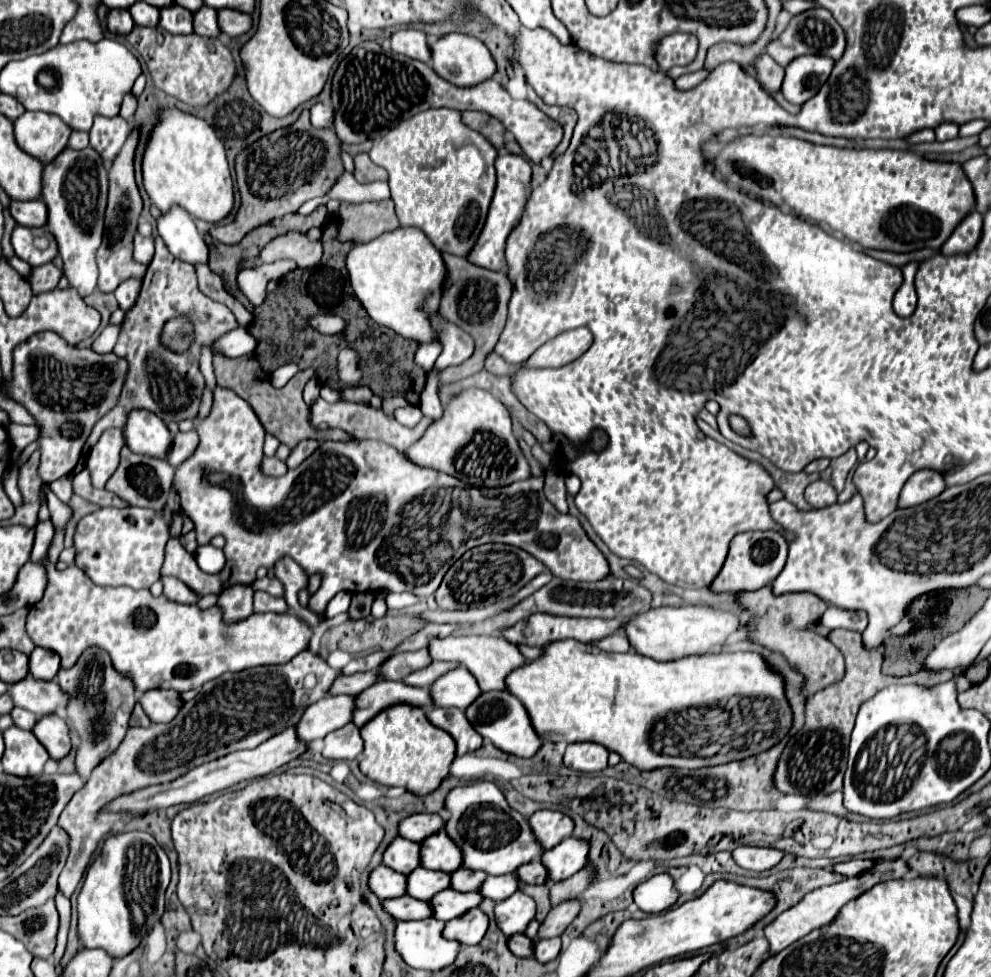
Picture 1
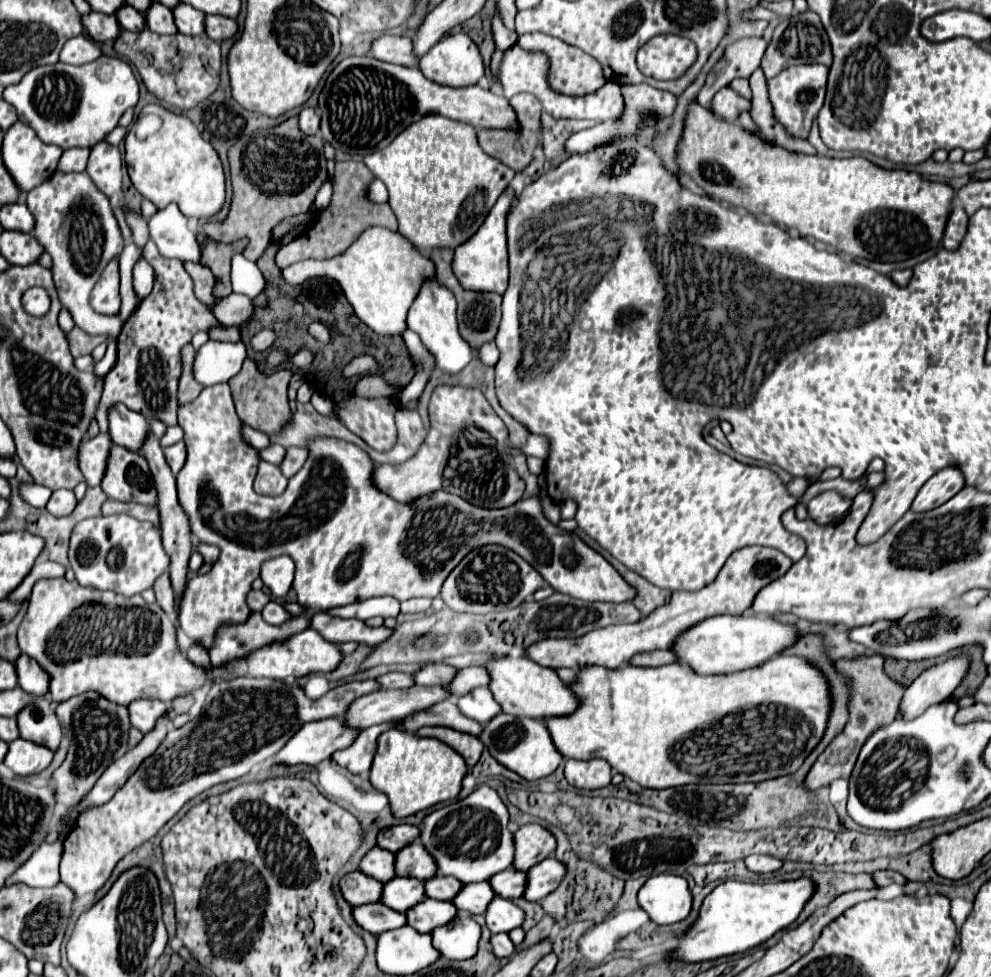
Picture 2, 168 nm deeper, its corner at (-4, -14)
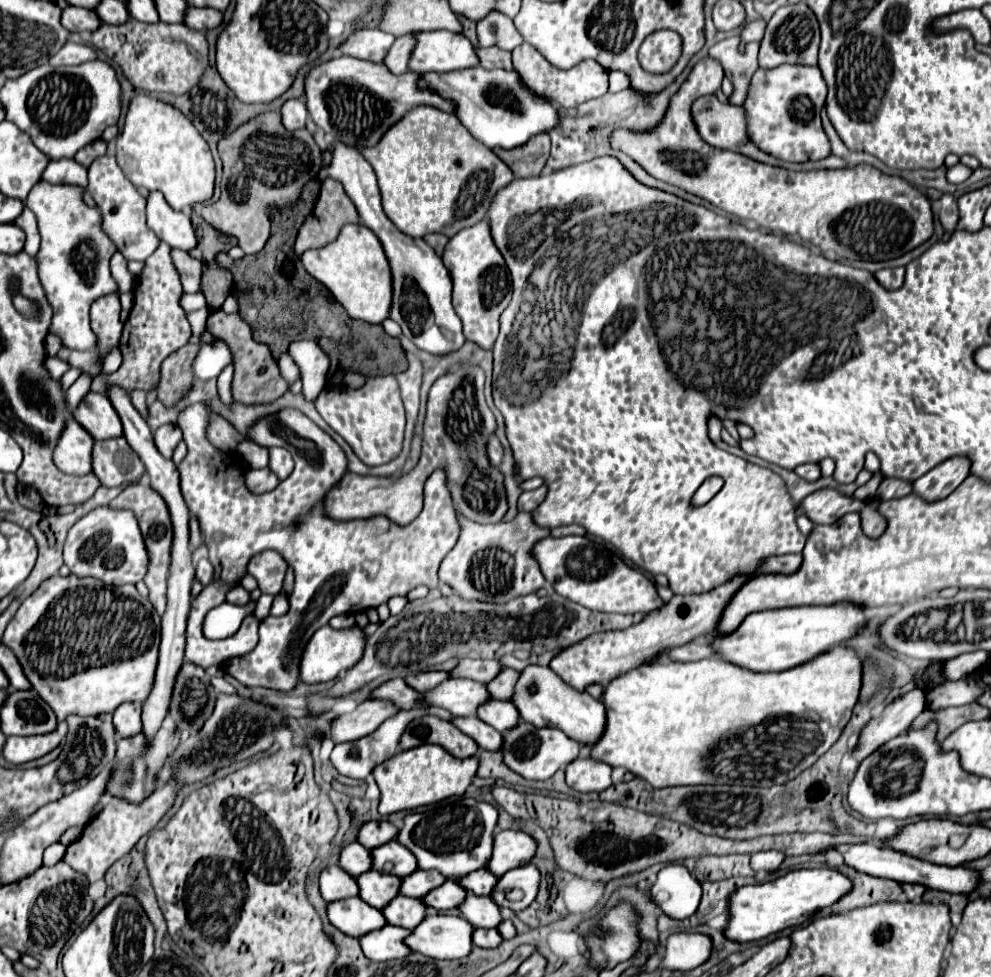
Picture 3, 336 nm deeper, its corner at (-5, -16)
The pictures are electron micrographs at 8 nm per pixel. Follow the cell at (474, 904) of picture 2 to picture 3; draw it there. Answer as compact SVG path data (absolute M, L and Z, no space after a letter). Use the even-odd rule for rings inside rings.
M445 880L445 884L435 888L433 892L429 892L423 898L423 902L429 908L449 912L449 910L457 910L457 904L461 904L461 900L465 900L467 894L469 892L465 892L465 888L461 888L455 880Z

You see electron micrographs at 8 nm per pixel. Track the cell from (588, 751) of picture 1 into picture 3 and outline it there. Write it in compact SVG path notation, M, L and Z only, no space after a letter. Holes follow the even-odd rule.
M579 756L567 766L567 786L577 792L601 792L611 784L611 766L605 762Z

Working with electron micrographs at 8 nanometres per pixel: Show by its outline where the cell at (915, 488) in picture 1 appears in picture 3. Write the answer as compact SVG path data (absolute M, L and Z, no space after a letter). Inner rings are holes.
M965 456L949 458L913 482L913 492L927 502L943 500L969 476L969 466L969 458Z

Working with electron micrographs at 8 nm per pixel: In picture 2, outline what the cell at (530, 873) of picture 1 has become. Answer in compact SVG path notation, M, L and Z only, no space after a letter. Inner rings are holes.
M504 870L488 878L488 884L494 890L494 894L502 898L520 898L520 894L524 892L524 882L526 874L518 870Z

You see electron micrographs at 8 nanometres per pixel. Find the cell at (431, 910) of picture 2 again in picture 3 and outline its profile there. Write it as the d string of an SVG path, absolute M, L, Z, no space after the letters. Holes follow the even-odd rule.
M397 896L389 906L383 908L383 914L385 914L385 920L389 924L413 930L427 916L427 906L423 900Z

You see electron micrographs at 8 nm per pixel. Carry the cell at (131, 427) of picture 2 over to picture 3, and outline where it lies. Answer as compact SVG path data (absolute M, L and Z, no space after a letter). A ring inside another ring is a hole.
M91 392L73 414L95 440L123 436L121 418L117 418L117 410L113 404L109 404L109 398L105 394Z

